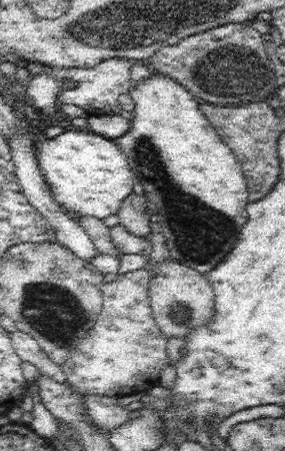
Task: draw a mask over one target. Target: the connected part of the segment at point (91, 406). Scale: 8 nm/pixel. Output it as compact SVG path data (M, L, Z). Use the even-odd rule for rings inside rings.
M81 396L87 413L98 428L113 431L131 419L131 410L119 403L118 396Z

